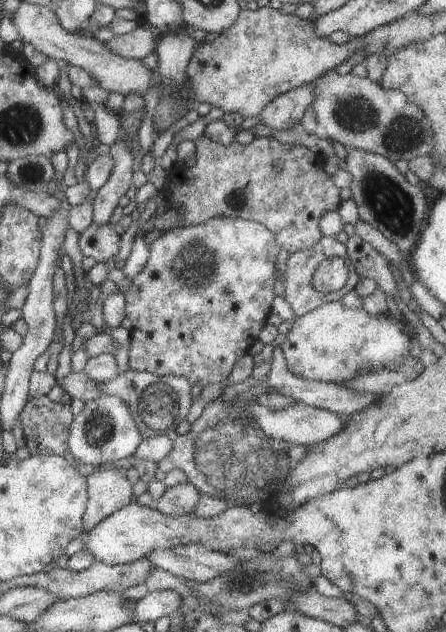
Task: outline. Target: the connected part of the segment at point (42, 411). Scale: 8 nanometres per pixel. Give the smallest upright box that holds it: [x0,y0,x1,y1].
[21,393,96,476]

